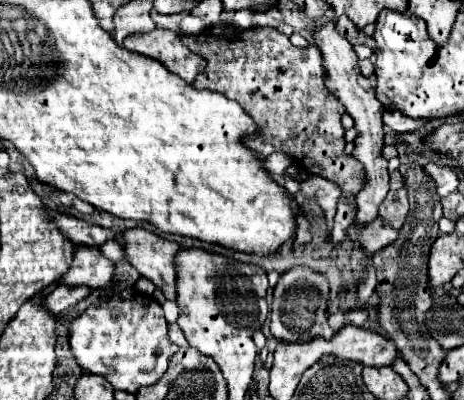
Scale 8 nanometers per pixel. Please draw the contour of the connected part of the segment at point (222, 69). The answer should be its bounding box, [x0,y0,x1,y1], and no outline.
[181,24,363,203]

